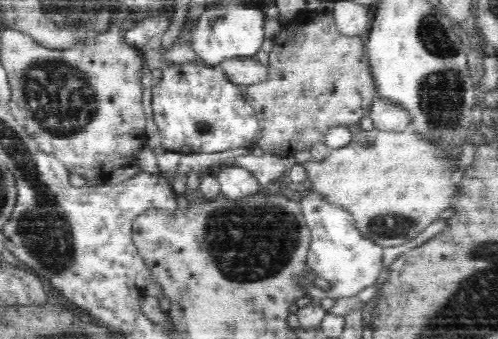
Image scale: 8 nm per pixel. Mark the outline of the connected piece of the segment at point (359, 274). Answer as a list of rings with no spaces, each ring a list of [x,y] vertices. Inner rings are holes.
[[[311,190],[308,195],[301,198],[301,209],[311,231],[311,244],[306,258],[306,270],[304,276],[300,276],[304,289],[304,294],[309,294],[312,300],[330,298],[333,300],[348,298],[350,295],[357,295],[358,292],[372,286],[376,282],[382,270],[382,251],[383,247],[376,244],[373,240],[366,238],[356,227],[353,216],[341,206],[334,206],[327,202],[323,196]],[[316,280],[320,280],[323,285],[316,285]]]

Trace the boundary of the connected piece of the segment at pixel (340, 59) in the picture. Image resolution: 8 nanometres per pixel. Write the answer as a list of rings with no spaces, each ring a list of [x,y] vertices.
[[[324,2],[324,4],[322,4],[322,8],[326,8],[324,12],[317,10],[310,14],[303,13],[298,15],[300,18],[283,23],[281,31],[274,38],[276,41],[274,44],[275,48],[268,53],[270,55],[270,64],[267,66],[267,78],[261,82],[243,88],[244,96],[252,107],[254,107],[256,118],[259,122],[259,131],[253,145],[259,146],[266,154],[294,156],[301,150],[310,151],[311,146],[318,141],[322,141],[322,136],[324,136],[333,126],[349,125],[351,127],[356,127],[356,125],[360,123],[360,119],[369,114],[369,108],[372,101],[378,98],[378,92],[376,91],[373,76],[371,75],[371,69],[365,54],[364,38],[362,38],[362,36],[345,36],[337,30],[336,24],[333,21],[332,10],[330,10],[333,6],[334,4],[332,4],[332,2]]]

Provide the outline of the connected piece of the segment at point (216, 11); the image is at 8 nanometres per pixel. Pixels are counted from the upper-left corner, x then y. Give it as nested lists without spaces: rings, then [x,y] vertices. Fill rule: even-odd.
[[[218,6],[203,12],[195,26],[191,44],[198,61],[209,66],[220,65],[224,60],[256,56],[264,42],[264,24],[271,13],[256,6]]]

